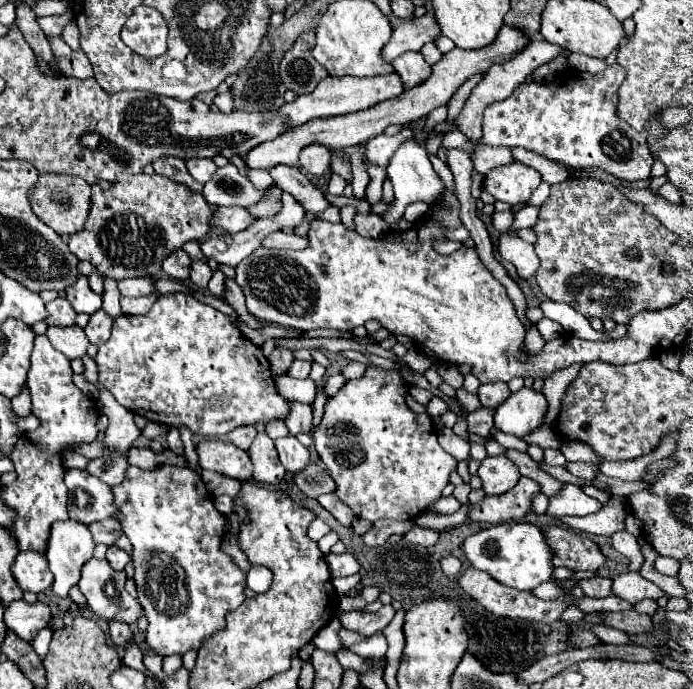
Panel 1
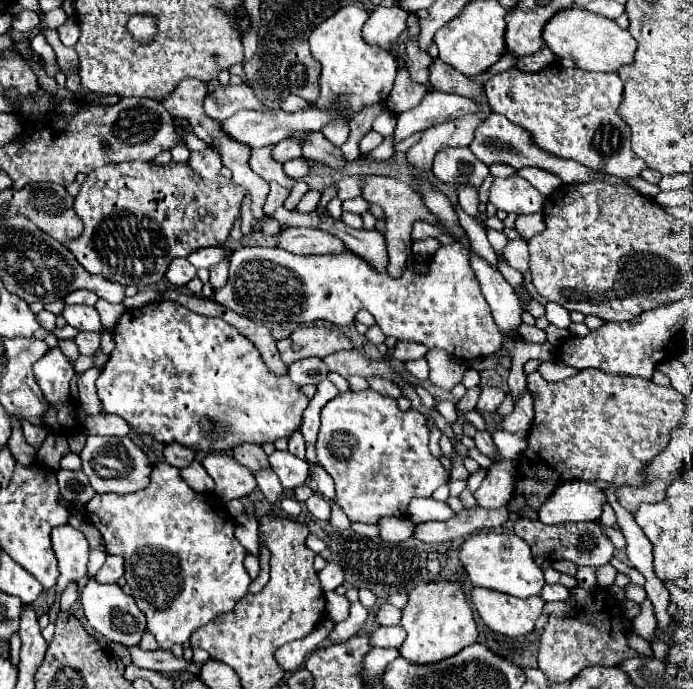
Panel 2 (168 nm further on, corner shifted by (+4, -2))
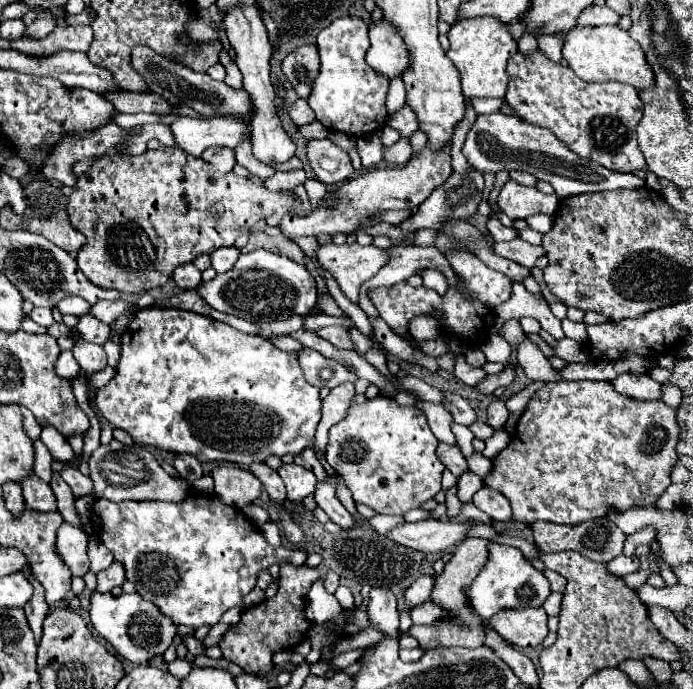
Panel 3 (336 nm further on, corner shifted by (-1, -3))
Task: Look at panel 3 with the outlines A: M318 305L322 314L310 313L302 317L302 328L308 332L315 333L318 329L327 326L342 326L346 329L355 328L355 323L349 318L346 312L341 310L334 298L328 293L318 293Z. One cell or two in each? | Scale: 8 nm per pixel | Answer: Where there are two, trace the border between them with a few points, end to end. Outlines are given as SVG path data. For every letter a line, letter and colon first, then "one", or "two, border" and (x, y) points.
A: two, border (322, 313), (335, 315), (348, 318)

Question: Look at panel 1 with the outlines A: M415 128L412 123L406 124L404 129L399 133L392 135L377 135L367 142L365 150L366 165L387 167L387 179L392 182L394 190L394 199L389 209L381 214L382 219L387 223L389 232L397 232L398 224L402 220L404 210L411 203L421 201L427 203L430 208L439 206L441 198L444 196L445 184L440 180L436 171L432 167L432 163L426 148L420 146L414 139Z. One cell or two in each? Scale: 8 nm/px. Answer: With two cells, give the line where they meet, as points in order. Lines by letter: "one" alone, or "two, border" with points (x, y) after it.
A: two, border (413, 139), (410, 138), (404, 141), (397, 148), (389, 159), (387, 166)

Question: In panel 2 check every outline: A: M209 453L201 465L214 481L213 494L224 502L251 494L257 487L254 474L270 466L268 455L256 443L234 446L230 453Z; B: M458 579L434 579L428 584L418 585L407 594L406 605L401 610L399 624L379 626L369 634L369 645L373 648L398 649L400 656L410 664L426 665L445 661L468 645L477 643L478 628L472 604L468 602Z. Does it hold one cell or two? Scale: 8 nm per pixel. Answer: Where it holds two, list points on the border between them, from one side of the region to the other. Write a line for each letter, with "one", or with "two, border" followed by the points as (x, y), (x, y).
A: two, border (229, 453), (241, 463), (253, 474)
B: two, border (400, 624), (405, 632), (405, 636), (399, 649)

